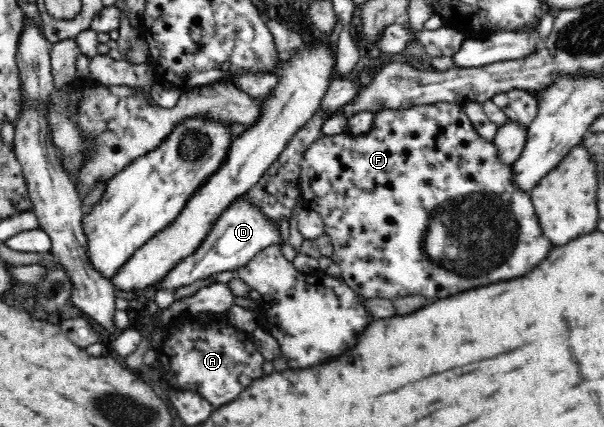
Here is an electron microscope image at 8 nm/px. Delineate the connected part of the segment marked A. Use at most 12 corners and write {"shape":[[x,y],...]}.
{"shape":[[222,321],[170,329],[169,386],[214,407],[265,375],[252,337]]}

